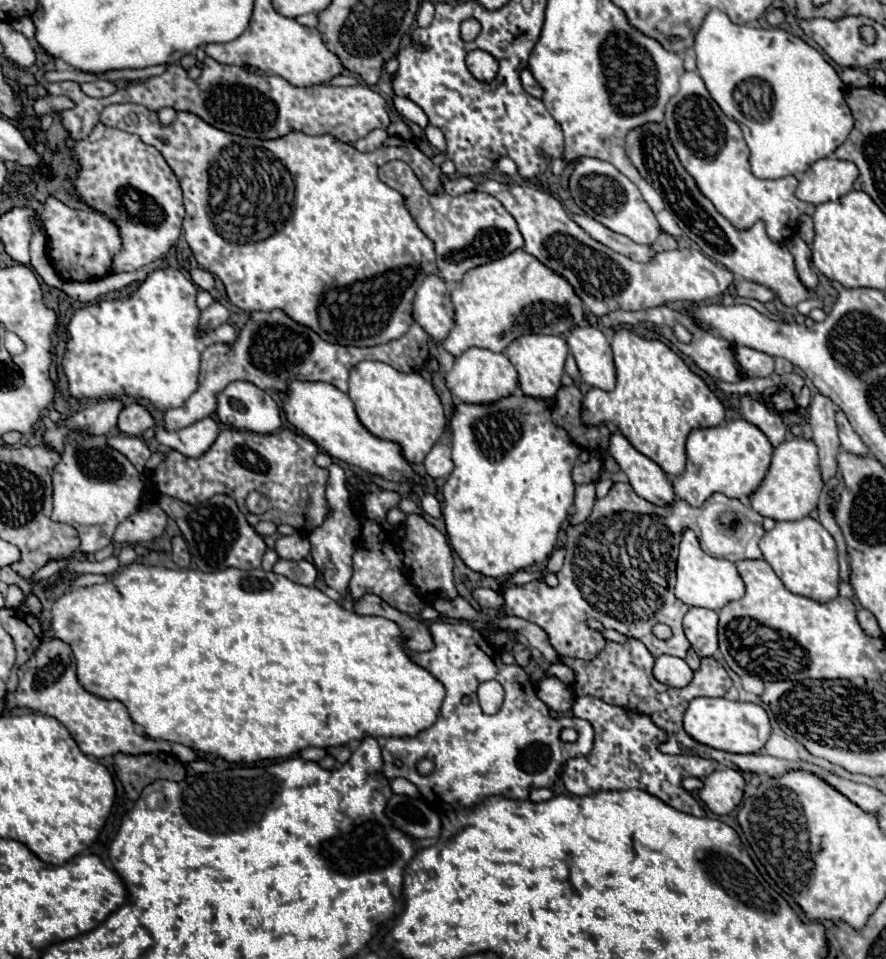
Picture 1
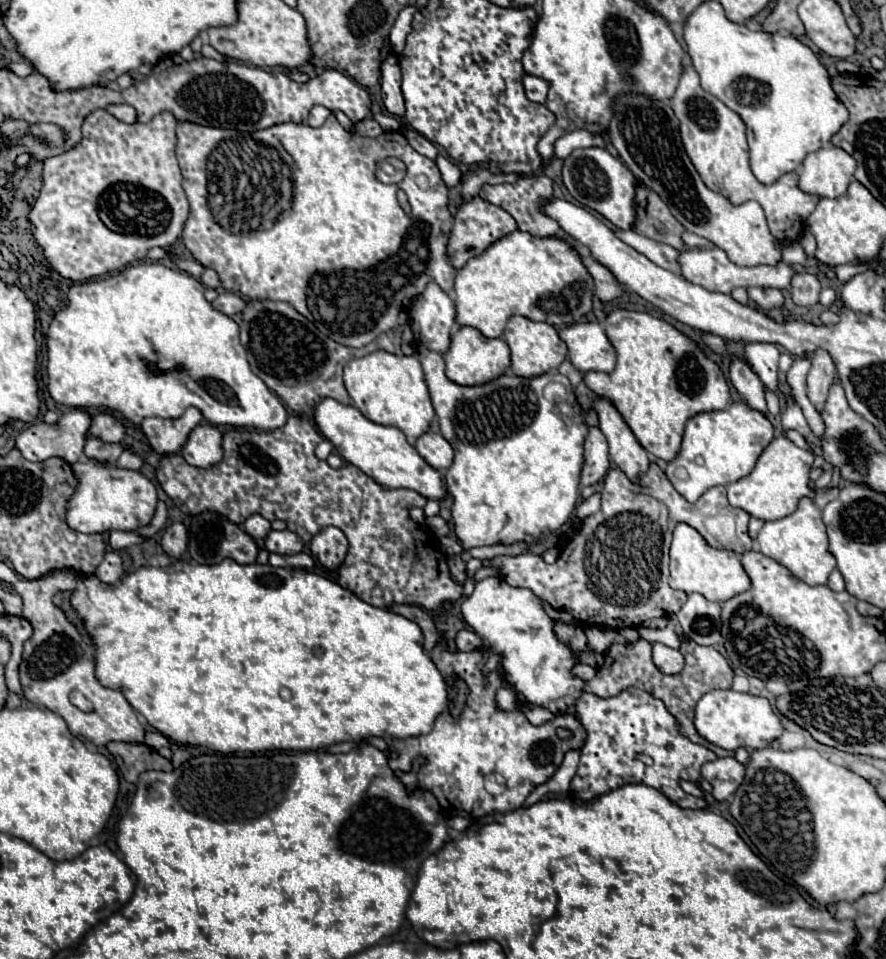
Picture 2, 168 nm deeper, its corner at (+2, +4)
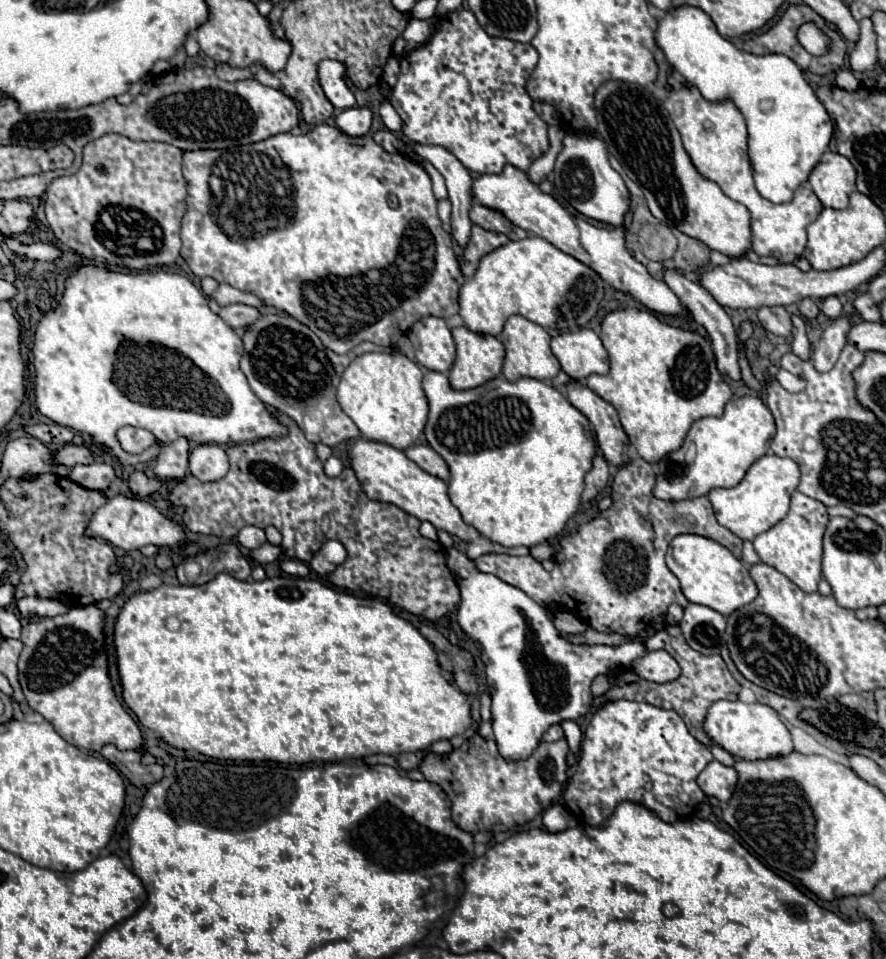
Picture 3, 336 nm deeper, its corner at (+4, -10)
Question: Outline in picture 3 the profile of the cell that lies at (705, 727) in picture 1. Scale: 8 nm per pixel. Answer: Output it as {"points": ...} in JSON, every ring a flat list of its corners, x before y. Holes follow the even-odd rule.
{"points":[[718,700,708,710,708,716,704,720,704,728,708,736,714,740,714,744,720,744,726,748,734,758,742,760,766,760,766,758,778,758,788,756,792,748,792,736,788,728,782,724,776,710,764,704,744,704,740,700]]}

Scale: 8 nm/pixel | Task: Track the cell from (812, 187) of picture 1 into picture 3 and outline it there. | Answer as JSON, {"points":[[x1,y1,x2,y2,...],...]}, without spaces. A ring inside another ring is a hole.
{"points":[[826,152,808,182,824,206,842,210,848,206,850,192,856,190,856,170,846,156]]}

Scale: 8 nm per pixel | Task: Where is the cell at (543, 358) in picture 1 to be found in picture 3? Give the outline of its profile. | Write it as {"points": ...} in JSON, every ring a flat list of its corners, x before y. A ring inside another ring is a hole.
{"points":[[516,314,506,320,498,338,506,348,506,360,502,368,502,374,506,380,514,382,524,376,536,378,536,380,550,380,560,372,560,362,556,360,556,356,552,356,552,350,550,350,550,334,540,324,530,322,524,316]]}

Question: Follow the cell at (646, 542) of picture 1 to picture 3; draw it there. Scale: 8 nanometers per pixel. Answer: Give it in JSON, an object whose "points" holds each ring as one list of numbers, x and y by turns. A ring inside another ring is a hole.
{"points":[[614,482,612,490,612,508,560,538,560,552,556,556,558,570,542,570,542,564,532,556,504,554,484,554,476,560,476,566,482,572,496,574,500,580,520,588,542,606,558,604,558,608,578,614,598,632,636,636,638,620,642,632,656,616,664,614,670,604,680,604,684,608,688,600,680,590,680,582,666,566,664,554,654,548,652,524,648,524,630,502,618,496,616,484,618,482]]}

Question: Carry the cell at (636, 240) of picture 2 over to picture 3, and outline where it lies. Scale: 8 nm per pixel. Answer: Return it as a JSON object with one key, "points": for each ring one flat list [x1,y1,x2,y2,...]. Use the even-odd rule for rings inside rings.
{"points":[[666,270,664,272,664,282,678,296,678,300,684,304,684,308,688,308,688,312,694,316,694,320,706,328,706,332,708,332,708,336,712,340,712,348,714,348,714,354,716,354,720,374,728,376,732,380,740,380,740,366,738,366,738,352,736,352,736,330,732,326,730,316,724,312,724,308,700,284,690,282,688,278,684,278,676,270]]}

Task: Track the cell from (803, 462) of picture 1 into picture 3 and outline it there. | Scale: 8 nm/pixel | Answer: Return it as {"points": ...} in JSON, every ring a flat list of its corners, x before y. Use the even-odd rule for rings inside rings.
{"points":[[766,454,758,458,746,472,746,476,734,488,714,488,708,492,708,500,714,508,720,526,728,528,742,540,754,540,760,532,766,532,788,514,790,496,800,482,800,470,794,460]]}

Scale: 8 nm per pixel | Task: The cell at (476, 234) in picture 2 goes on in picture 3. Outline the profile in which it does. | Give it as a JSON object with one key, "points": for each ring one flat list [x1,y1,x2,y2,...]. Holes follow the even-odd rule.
{"points":[[472,228,472,238,468,242,468,246,464,248,462,254,462,262,460,262,460,270,464,276,472,276,478,268,478,262,482,256,486,256,488,252,504,246,508,242,508,238,504,234,496,234,496,232,488,232,484,228]]}

